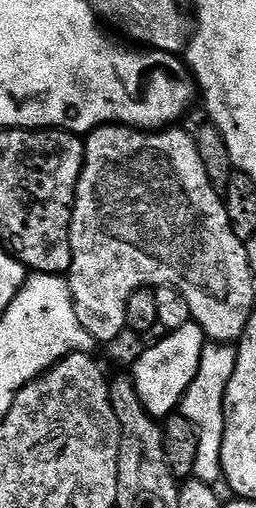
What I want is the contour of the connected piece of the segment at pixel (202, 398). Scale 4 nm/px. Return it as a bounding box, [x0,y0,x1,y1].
[181,343,238,486]

